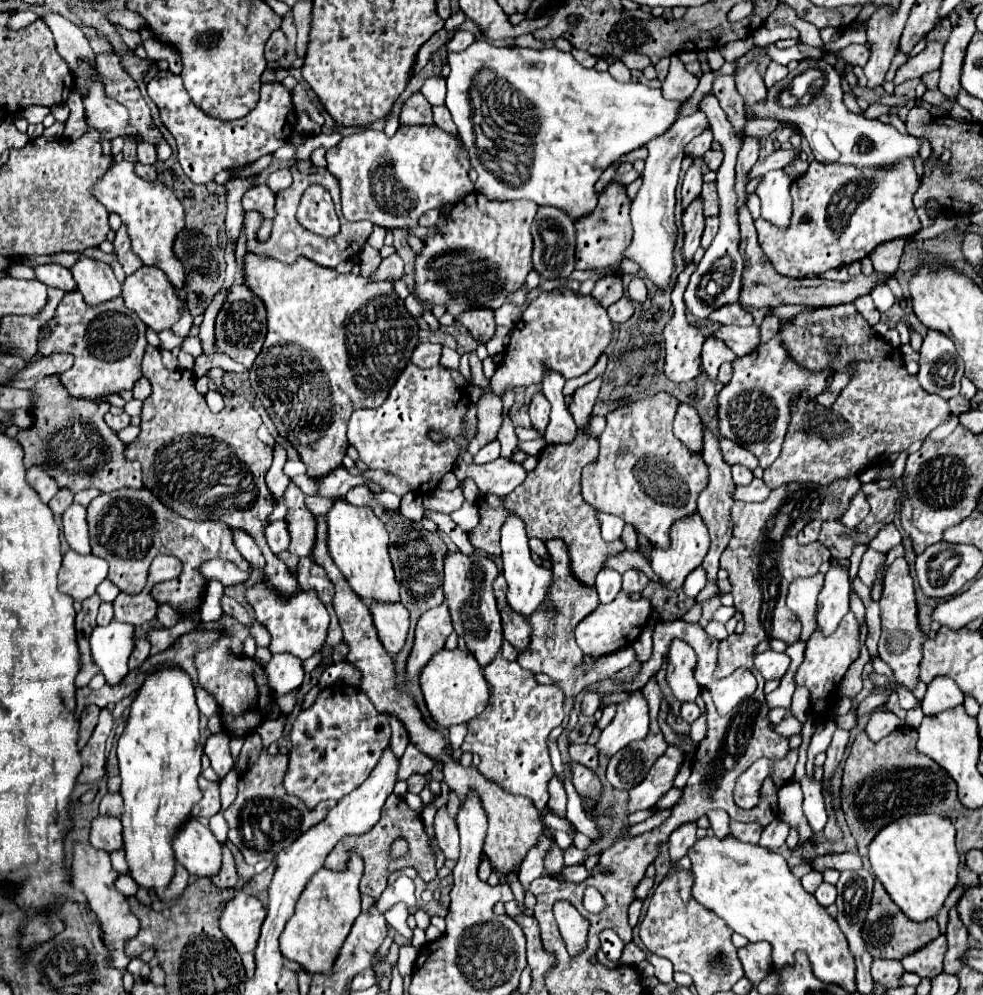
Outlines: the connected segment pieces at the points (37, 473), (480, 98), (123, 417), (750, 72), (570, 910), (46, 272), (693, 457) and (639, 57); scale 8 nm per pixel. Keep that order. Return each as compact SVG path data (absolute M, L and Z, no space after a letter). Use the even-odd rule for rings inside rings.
M33 466L33 468L27 470L27 482L39 492L43 502L49 502L59 490L57 482L41 466Z
M477 40L477 44L471 44L463 52L449 52L447 64L451 66L451 72L447 76L445 106L449 108L453 122L459 130L459 136L463 140L463 146L469 152L471 166L479 174L479 178L475 182L475 192L481 192L489 200L531 200L539 206L549 204L549 206L565 210L573 220L589 214L597 206L597 192L593 186L599 180L601 172L607 166L611 166L617 158L621 158L623 154L627 154L635 148L641 148L643 144L647 144L655 136L661 136L675 122L677 108L683 104L683 102L665 100L661 96L661 88L647 88L641 82L621 84L621 82L613 80L609 72L597 72L593 68L583 68L581 64L577 64L577 60L569 52L561 52L557 48L533 50L533 48L519 48L519 46L495 46L495 44L487 44L487 40Z
M107 412L105 414L105 422L107 422L107 426L111 428L111 430L115 430L115 432L119 432L119 430L123 430L125 426L129 426L129 416L123 412L123 414L119 414L119 416L113 416L111 412Z
M749 64L741 72L737 72L735 84L737 84L737 92L745 100L745 106L761 104L761 100L765 100L767 88L763 84L763 78L759 78L755 64Z
M561 900L559 906L553 906L555 920L559 924L559 932L567 944L567 952L575 956L585 948L585 940L589 934L589 922L577 912L577 908L569 900Z
M41 264L41 266L35 266L33 272L35 272L35 278L41 280L43 284L47 284L47 286L61 288L61 290L67 290L67 292L75 290L73 274L61 264Z
M661 392L653 398L631 402L607 414L607 428L599 436L599 456L593 464L587 464L583 468L581 476L581 492L593 508L619 516L627 524L633 524L637 534L647 538L655 548L669 548L671 526L677 520L689 518L697 512L697 496L705 488L709 478L703 456L689 452L689 448L685 448L685 444L681 444L681 440L677 440L677 436L673 434L673 418L677 406L677 398Z
M635 52L625 54L621 60L623 60L623 62L627 64L627 68L631 68L631 70L643 70L643 68L647 68L647 66L651 64L651 60L649 60L645 54L635 54Z

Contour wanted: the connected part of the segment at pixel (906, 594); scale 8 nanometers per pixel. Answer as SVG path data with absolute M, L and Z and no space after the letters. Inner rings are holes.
M897 558L889 566L883 580L883 594L881 594L879 606L881 606L879 656L883 662L887 662L893 668L895 680L903 684L907 690L911 690L919 682L919 662L921 662L921 650L923 650L925 638L917 628L917 602L915 602L913 578L909 574L909 566L905 558Z

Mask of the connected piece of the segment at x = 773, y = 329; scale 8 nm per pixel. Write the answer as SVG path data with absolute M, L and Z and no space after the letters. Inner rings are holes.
M775 316L765 318L761 324L761 342L767 342L769 338L773 338L777 334L777 328L779 328L779 318Z

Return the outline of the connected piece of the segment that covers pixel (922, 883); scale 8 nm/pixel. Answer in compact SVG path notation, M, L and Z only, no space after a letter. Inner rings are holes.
M909 814L901 816L893 822L889 822L869 844L869 862L873 868L873 874L881 880L891 900L901 908L905 916L909 916L915 922L935 918L939 908L943 906L945 898L957 884L957 872L959 872L959 854L955 848L955 826L951 820L945 820L937 814Z

